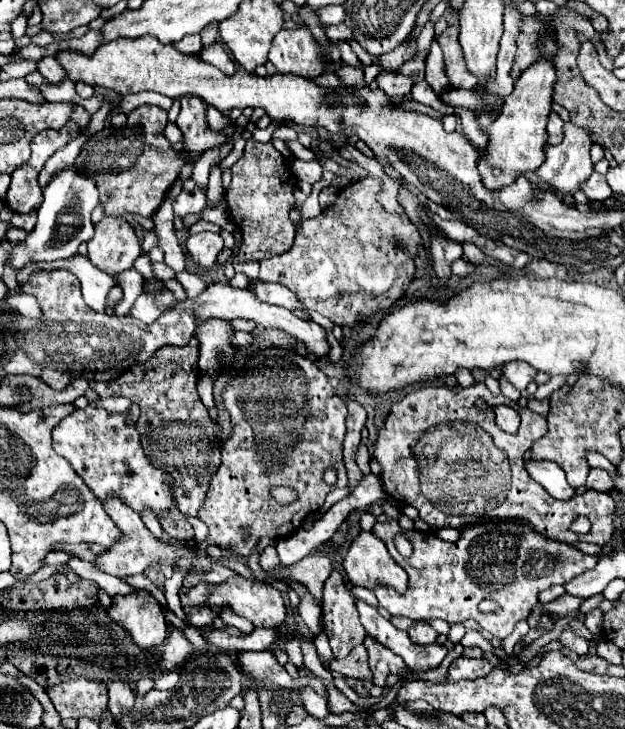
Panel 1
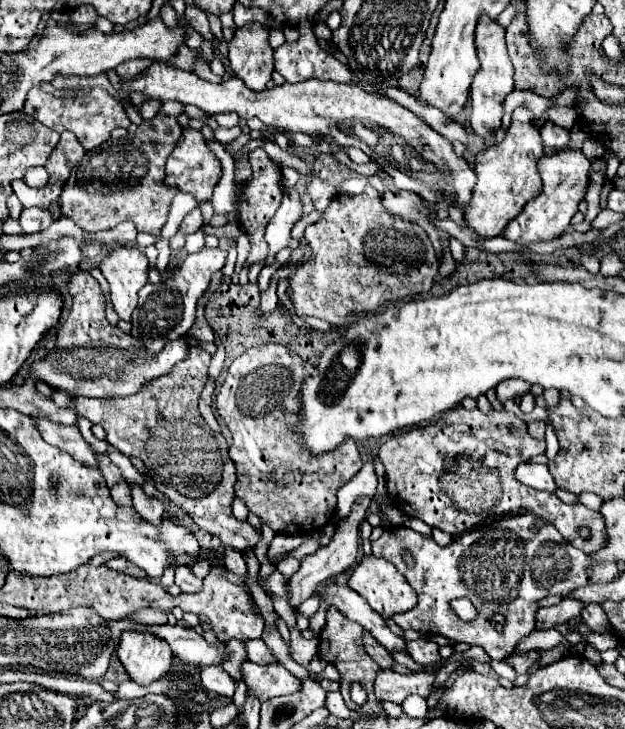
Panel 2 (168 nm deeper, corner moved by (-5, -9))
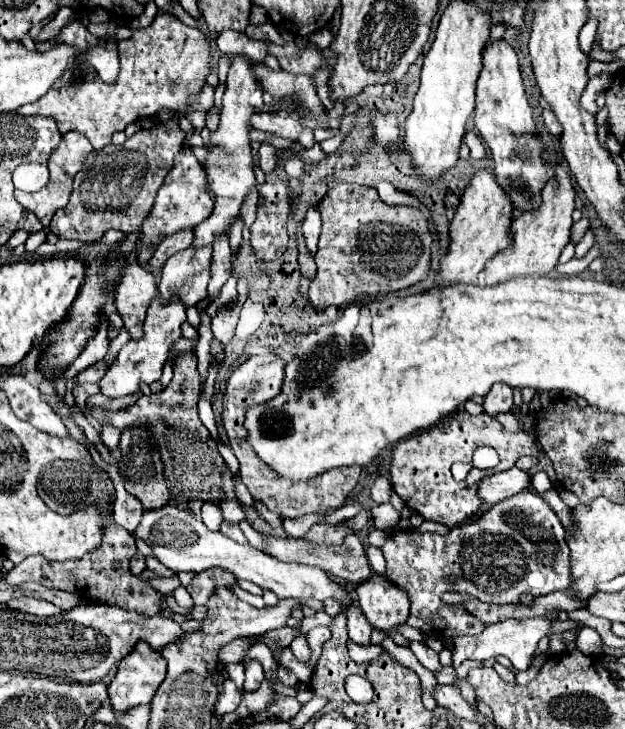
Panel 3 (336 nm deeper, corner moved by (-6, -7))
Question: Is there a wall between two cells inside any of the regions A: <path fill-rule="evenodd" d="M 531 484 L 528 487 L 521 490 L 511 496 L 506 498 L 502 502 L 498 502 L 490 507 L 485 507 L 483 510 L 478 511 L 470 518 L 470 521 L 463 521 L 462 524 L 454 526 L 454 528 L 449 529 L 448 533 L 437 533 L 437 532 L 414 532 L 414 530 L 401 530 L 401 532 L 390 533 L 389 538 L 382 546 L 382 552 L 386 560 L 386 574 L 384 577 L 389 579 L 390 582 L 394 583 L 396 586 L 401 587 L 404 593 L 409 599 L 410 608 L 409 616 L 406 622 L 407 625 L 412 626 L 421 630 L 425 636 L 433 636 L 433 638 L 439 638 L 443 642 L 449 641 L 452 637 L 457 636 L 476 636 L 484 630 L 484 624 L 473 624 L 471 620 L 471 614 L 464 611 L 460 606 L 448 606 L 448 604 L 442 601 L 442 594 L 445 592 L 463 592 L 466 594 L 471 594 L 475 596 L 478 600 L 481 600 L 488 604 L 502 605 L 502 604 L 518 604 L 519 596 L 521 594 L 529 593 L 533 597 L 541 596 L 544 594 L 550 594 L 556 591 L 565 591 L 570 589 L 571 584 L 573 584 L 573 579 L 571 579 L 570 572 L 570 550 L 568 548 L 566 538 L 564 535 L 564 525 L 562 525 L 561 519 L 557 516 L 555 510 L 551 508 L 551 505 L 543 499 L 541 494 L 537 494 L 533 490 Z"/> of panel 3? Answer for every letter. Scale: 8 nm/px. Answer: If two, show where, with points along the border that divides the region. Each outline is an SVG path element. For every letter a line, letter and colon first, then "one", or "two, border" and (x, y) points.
A: one

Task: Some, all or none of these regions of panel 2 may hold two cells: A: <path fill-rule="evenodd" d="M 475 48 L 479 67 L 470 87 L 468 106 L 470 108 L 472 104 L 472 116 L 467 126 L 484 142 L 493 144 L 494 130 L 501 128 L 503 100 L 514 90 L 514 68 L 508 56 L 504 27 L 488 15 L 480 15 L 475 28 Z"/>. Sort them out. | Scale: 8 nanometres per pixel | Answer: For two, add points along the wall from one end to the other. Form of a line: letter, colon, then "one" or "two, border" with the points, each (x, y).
A: one

